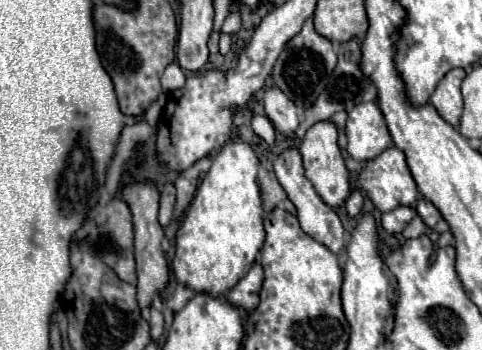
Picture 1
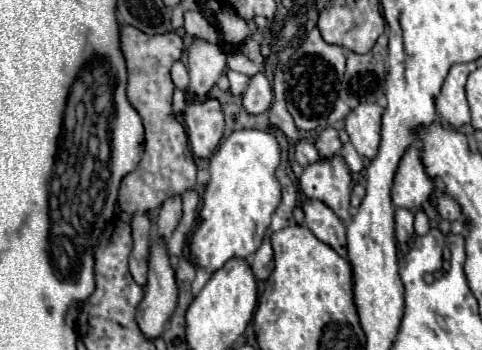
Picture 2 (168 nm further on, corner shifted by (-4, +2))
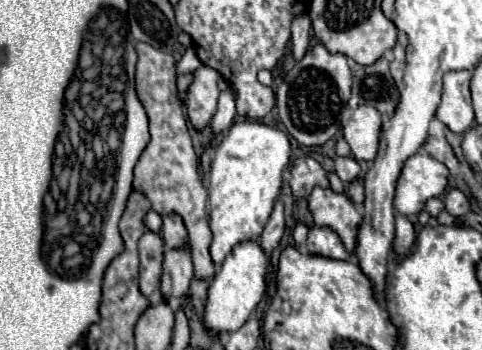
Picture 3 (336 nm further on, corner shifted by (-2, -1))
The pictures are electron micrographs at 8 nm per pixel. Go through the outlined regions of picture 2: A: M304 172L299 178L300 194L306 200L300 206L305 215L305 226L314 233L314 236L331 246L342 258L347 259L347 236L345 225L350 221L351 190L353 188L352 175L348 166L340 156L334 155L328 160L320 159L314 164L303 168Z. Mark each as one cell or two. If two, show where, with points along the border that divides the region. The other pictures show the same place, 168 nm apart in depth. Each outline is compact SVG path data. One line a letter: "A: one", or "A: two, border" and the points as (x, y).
A: two, border (306, 199), (319, 199), (345, 223)

